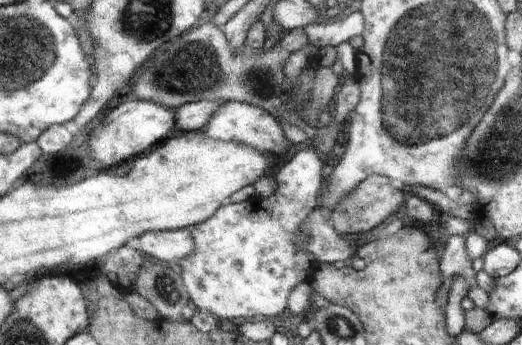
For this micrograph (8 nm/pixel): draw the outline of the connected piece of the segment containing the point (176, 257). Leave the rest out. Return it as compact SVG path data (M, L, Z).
M190 228L150 231L140 238L141 252L152 260L174 265L188 256L195 246Z

